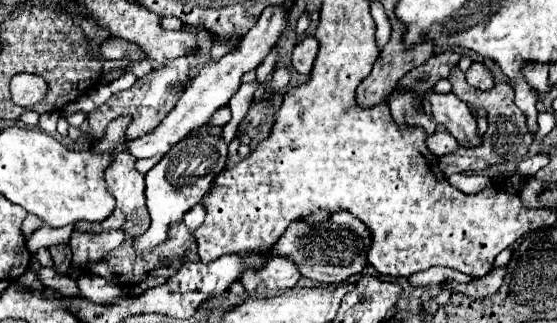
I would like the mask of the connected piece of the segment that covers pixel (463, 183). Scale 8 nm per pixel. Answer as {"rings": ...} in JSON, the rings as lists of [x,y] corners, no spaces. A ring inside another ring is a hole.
{"rings":[[[461,173],[453,174],[447,180],[452,186],[466,194],[475,194],[492,184],[488,177],[480,175],[468,176]]]}

